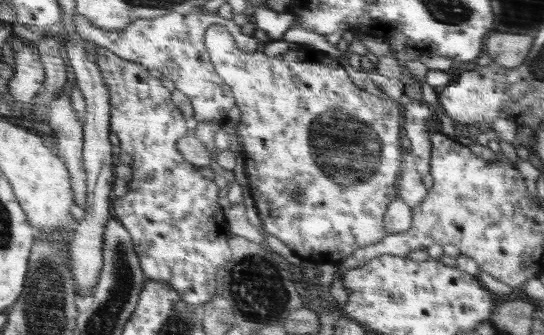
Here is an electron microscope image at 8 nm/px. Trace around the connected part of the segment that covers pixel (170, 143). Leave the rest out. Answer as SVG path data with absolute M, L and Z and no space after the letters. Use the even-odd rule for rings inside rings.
M96 48L98 56L96 65L107 84L111 104L112 131L120 141L120 150L129 153L132 162L132 179L128 183L125 195L117 197L113 217L132 234L136 250L142 260L143 270L150 280L165 281L179 290L187 307L194 312L201 311L202 305L208 303L216 293L216 271L232 255L228 249L228 231L226 217L218 205L218 185L210 179L204 179L187 158L179 151L178 141L186 133L184 114L172 101L170 89L166 89L158 78L152 77L143 65L128 61L106 48Z

